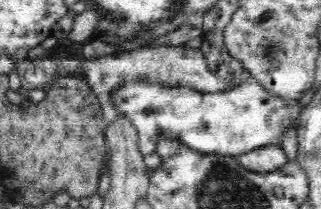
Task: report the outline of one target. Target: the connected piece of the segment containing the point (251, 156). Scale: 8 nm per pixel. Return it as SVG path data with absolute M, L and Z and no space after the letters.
M265 145L236 156L242 167L255 173L272 173L289 163L288 155L280 145Z

